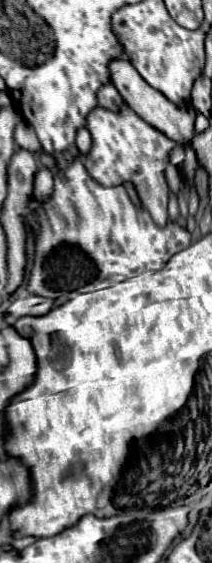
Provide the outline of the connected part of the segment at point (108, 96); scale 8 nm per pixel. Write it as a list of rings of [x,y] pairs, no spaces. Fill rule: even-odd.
[[[106,84],[98,92],[98,104],[102,108],[108,108],[112,112],[118,112],[124,106],[124,100],[122,100],[122,96],[118,94],[118,90],[112,84]]]

